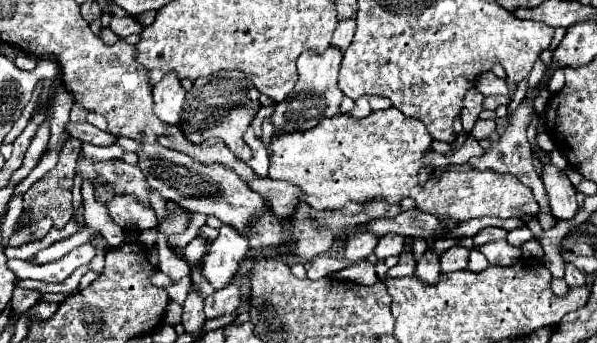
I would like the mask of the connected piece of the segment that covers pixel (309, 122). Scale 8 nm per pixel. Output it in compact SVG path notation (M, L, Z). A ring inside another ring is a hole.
M329 46L323 54L315 54L313 50L309 50L299 56L297 60L299 80L295 88L289 92L287 100L275 106L275 112L271 116L275 124L275 132L295 132L303 128L313 128L323 118L333 118L335 114L339 114L339 104L343 100L343 92L337 86L341 60L343 60L343 52L335 46Z

